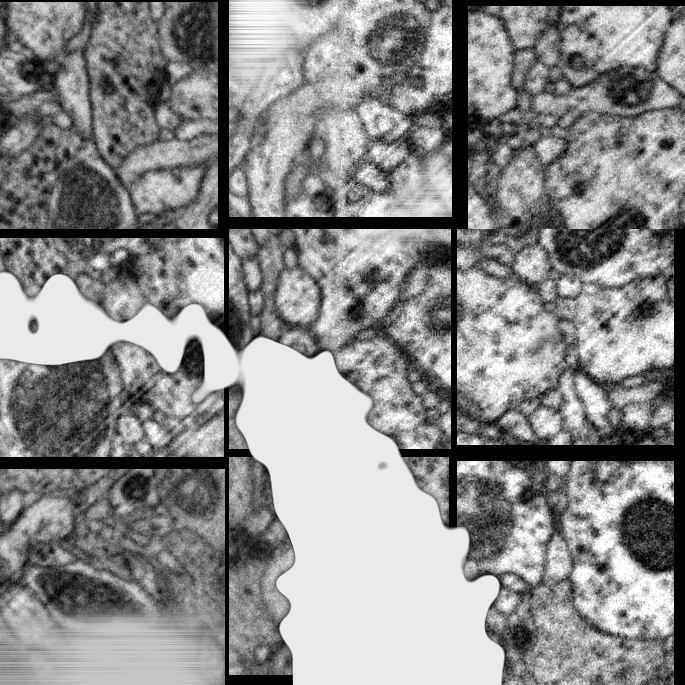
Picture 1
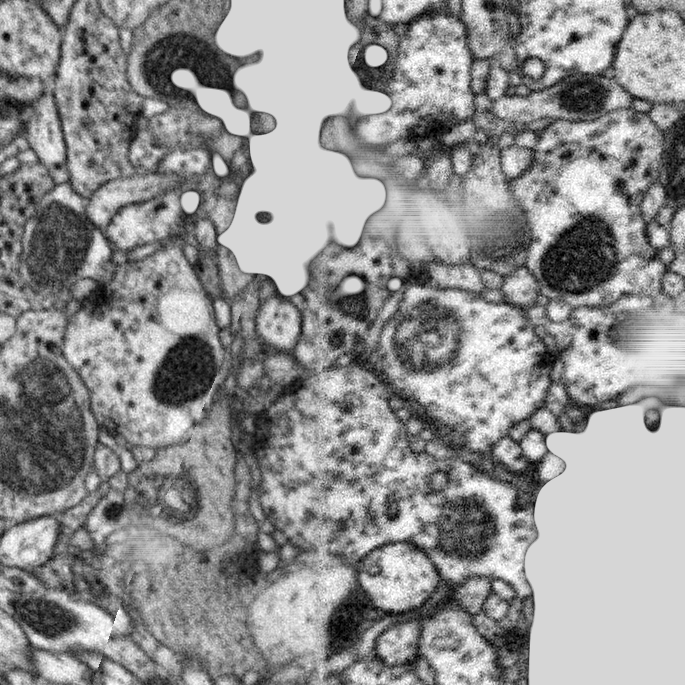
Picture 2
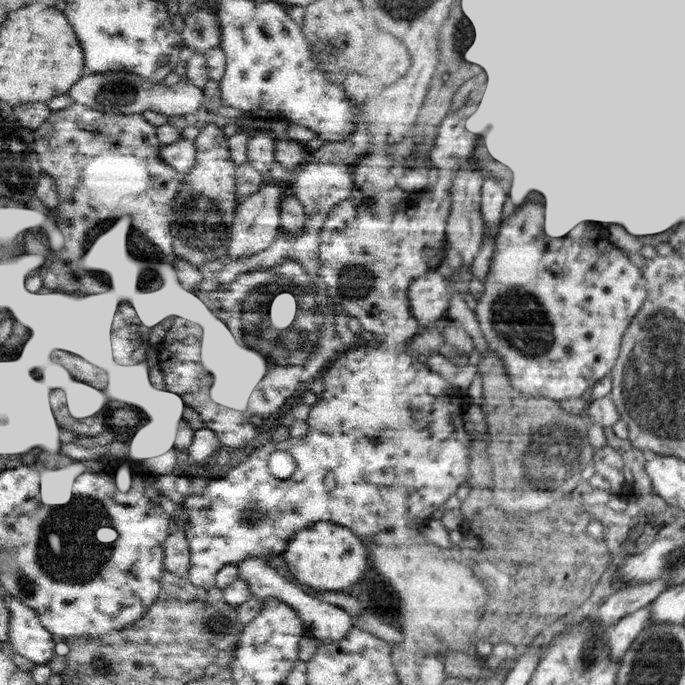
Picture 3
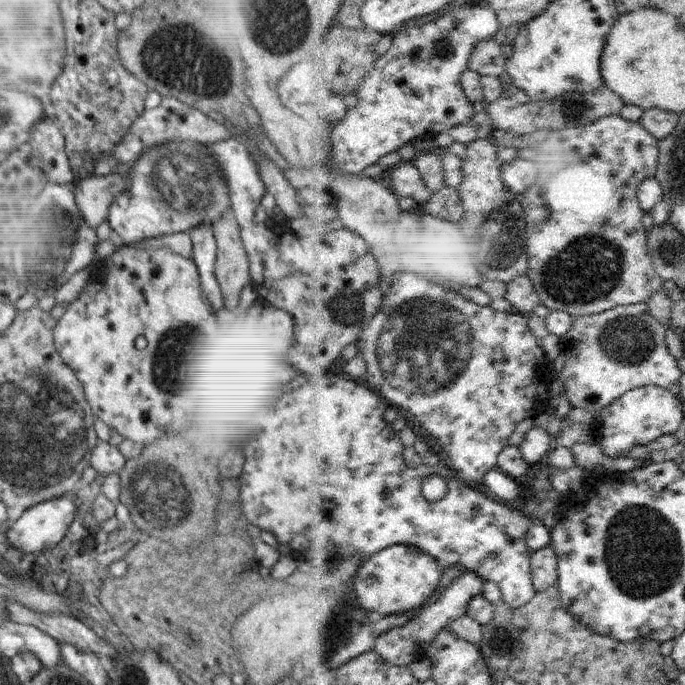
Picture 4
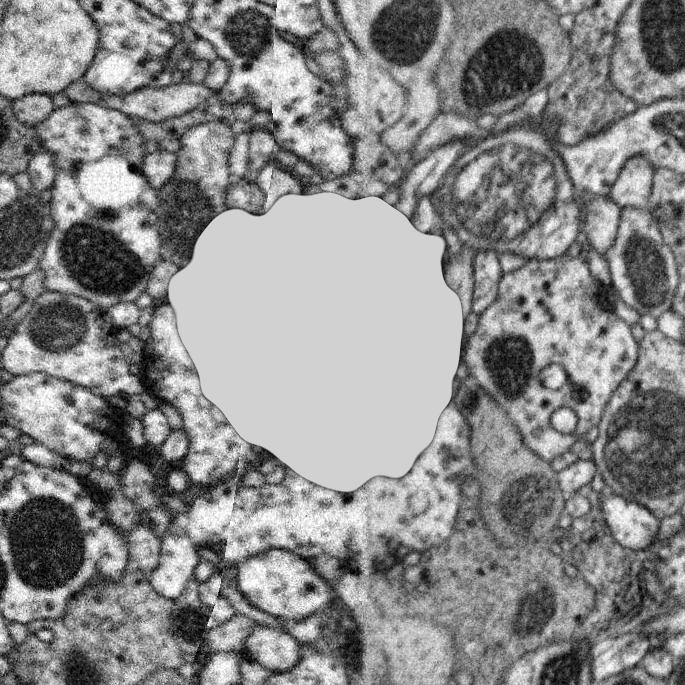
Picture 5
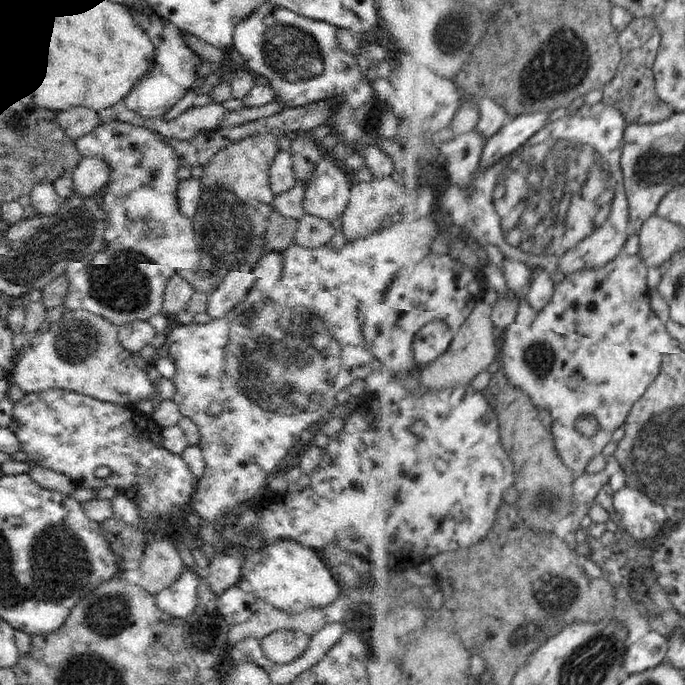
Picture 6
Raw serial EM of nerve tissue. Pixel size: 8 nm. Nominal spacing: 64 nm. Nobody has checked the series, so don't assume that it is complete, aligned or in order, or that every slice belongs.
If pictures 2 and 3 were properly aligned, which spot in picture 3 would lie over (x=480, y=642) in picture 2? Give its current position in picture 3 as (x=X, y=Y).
(x=248, y=629)

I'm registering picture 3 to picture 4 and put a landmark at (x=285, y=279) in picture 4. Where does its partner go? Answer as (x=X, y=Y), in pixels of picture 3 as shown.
(x=416, y=247)

